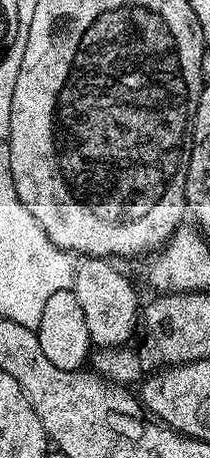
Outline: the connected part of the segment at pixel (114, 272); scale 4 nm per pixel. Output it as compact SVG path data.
M100 256L82 259L76 265L72 290L79 300L87 320L90 342L98 349L119 348L134 339L133 331L139 328L139 304L133 284L116 268L114 261Z

